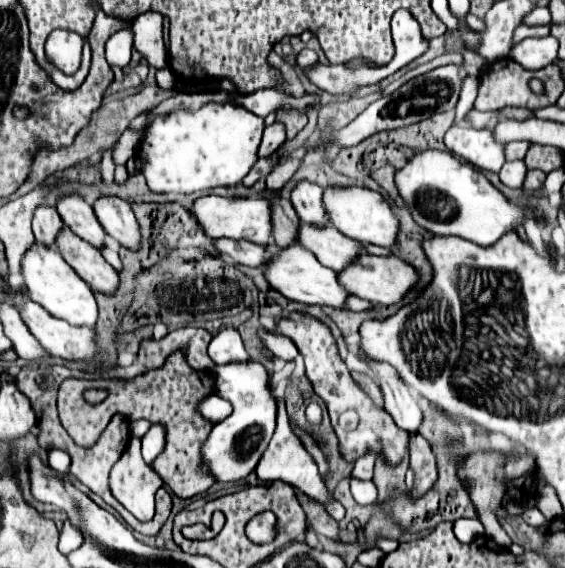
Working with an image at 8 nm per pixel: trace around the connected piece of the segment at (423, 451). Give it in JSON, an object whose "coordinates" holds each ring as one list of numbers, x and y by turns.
{"coordinates":[[419,433,409,439,409,467,413,471,413,489,407,493,411,499,425,495,437,481,437,463,431,445]]}

